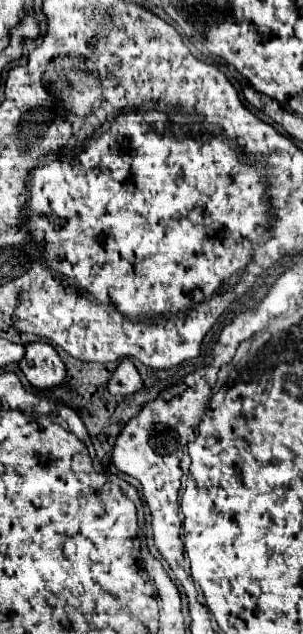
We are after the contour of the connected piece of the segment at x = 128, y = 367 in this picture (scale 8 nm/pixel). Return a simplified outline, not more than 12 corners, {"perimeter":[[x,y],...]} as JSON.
{"perimeter":[[120,361],[108,381],[112,395],[130,397],[144,389],[132,361]]}

